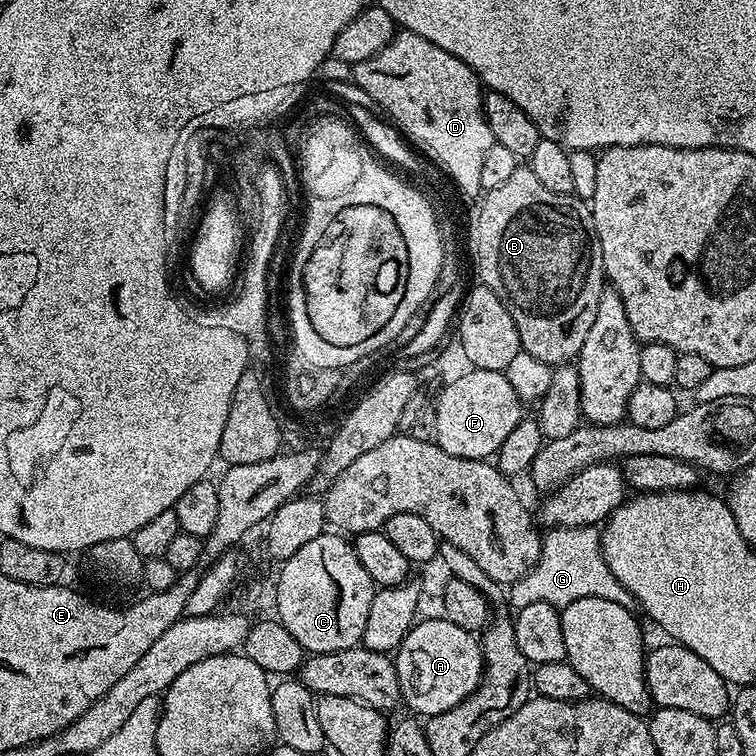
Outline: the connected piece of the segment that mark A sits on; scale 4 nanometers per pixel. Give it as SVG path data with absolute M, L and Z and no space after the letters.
M437 618L437 620L417 619L406 634L406 638L394 653L394 663L400 686L400 699L403 707L409 708L409 713L420 718L437 716L462 702L480 684L484 675L484 649L481 641L462 626L454 626L454 622Z

